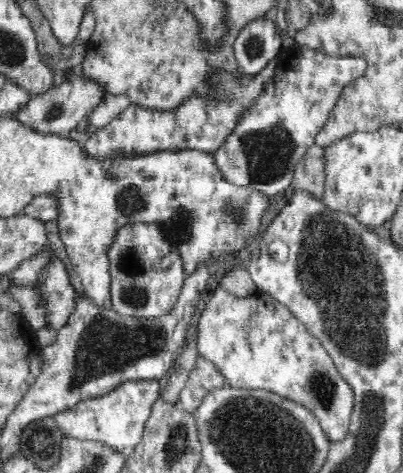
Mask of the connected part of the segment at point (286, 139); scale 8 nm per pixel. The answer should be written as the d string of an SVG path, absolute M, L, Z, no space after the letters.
M295 44L289 53L278 58L277 62L271 79L263 86L262 94L239 112L233 129L212 154L215 168L222 173L226 182L247 187L268 197L286 191L290 187L296 165L314 144L315 136L326 124L342 89L352 79L362 76L367 68L363 59L334 58L323 51L316 51L300 44Z

